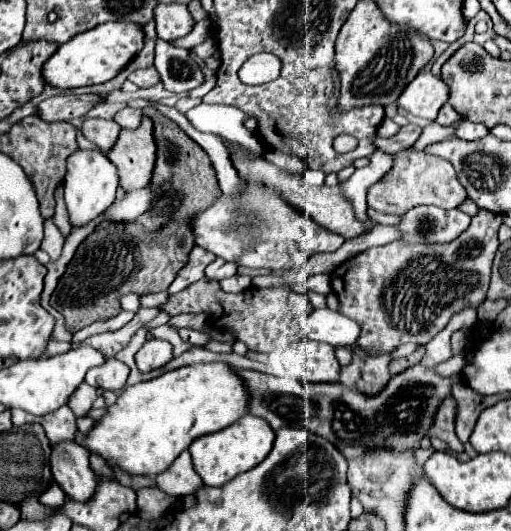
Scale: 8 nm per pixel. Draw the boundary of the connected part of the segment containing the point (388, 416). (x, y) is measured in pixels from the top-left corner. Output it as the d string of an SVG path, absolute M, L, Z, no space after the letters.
M464 309L464 311L456 313L450 319L448 327L442 329L432 341L426 343L426 355L422 357L422 361L416 363L414 367L408 367L406 371L402 371L398 375L392 375L390 381L382 387L382 391L374 393L374 395L362 393L362 391L358 391L354 387L346 387L340 381L336 381L336 383L306 383L306 385L302 385L300 381L274 377L274 375L260 373L260 371L238 371L244 377L244 381L248 385L248 391L250 391L250 413L266 419L274 431L282 429L282 427L288 427L288 425L290 427L304 427L304 429L328 439L330 443L334 443L336 449L348 461L364 457L366 453L378 451L378 449L384 449L384 447L388 451L394 451L394 453L396 451L398 453L400 451L408 451L410 447L418 447L420 441L424 437L428 437L428 431L430 431L432 421L436 417L436 411L442 405L440 401L450 397L452 395L452 385L462 379L462 373L454 373L450 377L442 377L442 375L436 373L434 367L440 361L446 361L446 359L452 357L452 353L450 353L450 335L456 329L470 329L474 323L476 323L476 309Z

